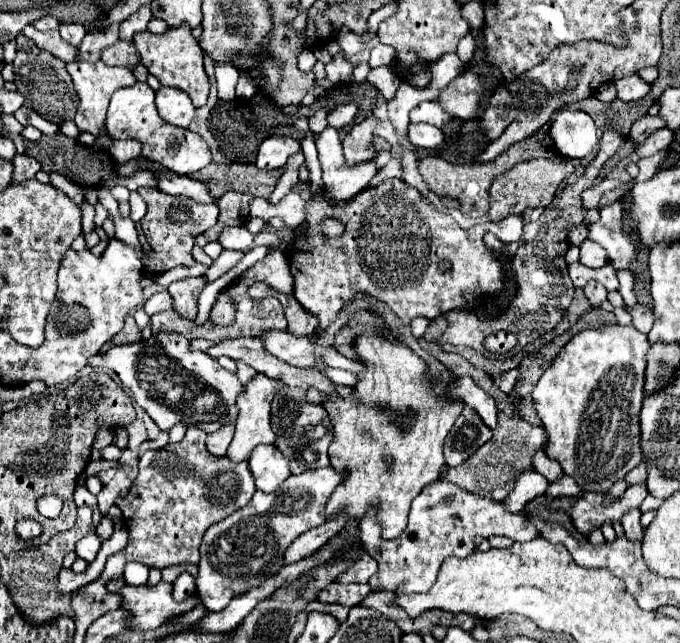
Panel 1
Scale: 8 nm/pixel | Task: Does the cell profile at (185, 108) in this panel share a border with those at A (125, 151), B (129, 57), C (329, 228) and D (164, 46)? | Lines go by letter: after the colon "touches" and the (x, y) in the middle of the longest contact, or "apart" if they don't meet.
A: apart
B: apart
C: apart
D: touches (183, 91)

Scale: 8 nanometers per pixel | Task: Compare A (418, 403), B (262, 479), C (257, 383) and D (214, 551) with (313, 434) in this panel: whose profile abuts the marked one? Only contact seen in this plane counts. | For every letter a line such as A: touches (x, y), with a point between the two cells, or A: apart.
A: touches (332, 437)
B: touches (284, 456)
C: touches (271, 413)
D: touches (310, 470)

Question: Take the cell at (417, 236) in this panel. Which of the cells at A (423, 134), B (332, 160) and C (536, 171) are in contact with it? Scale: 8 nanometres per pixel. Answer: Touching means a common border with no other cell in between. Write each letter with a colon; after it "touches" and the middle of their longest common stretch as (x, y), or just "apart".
A: apart
B: touches (341, 202)
C: touches (504, 218)

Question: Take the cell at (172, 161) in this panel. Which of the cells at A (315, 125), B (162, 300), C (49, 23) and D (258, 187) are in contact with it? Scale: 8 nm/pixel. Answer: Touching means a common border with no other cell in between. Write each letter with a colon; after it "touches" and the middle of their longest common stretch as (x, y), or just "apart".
A: apart
B: apart
C: apart
D: touches (200, 169)

